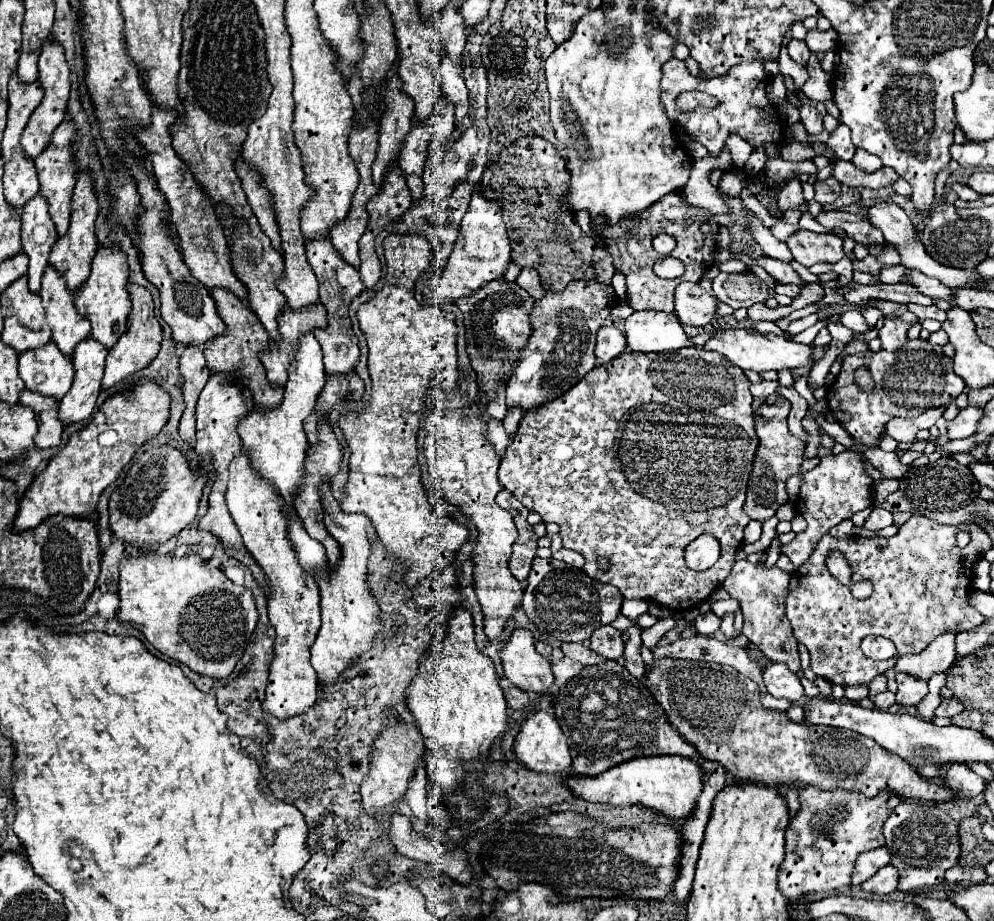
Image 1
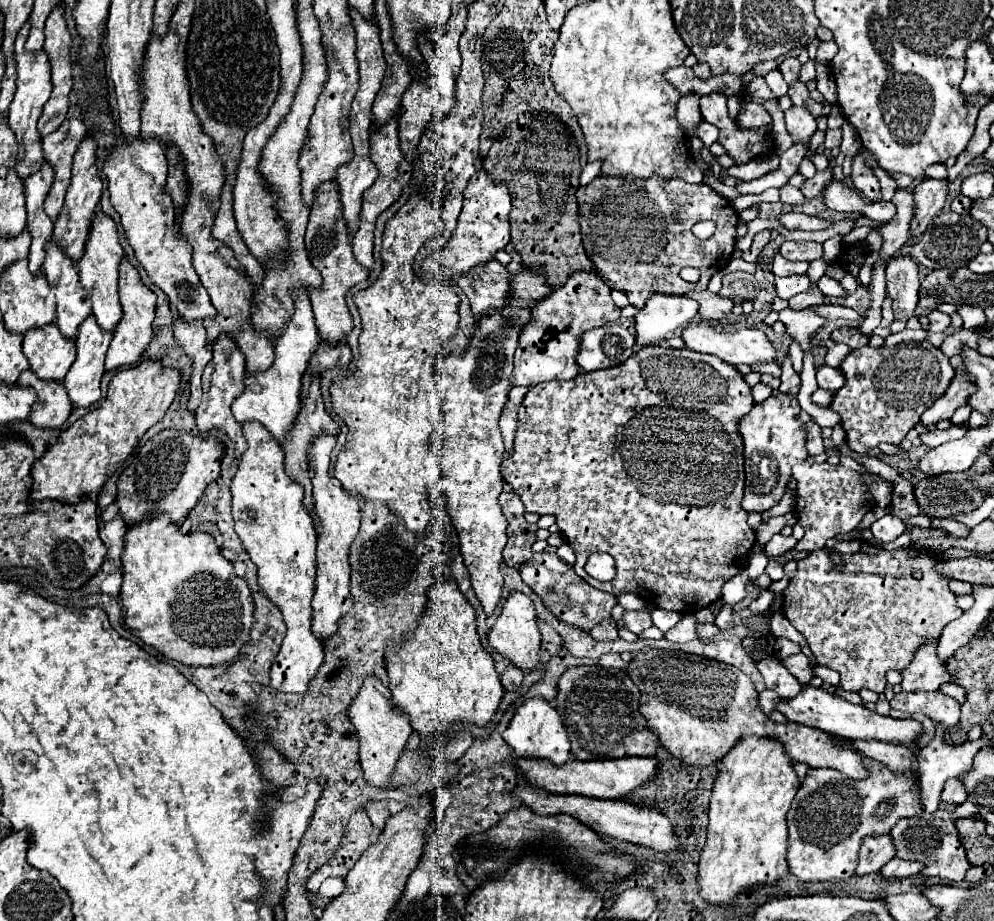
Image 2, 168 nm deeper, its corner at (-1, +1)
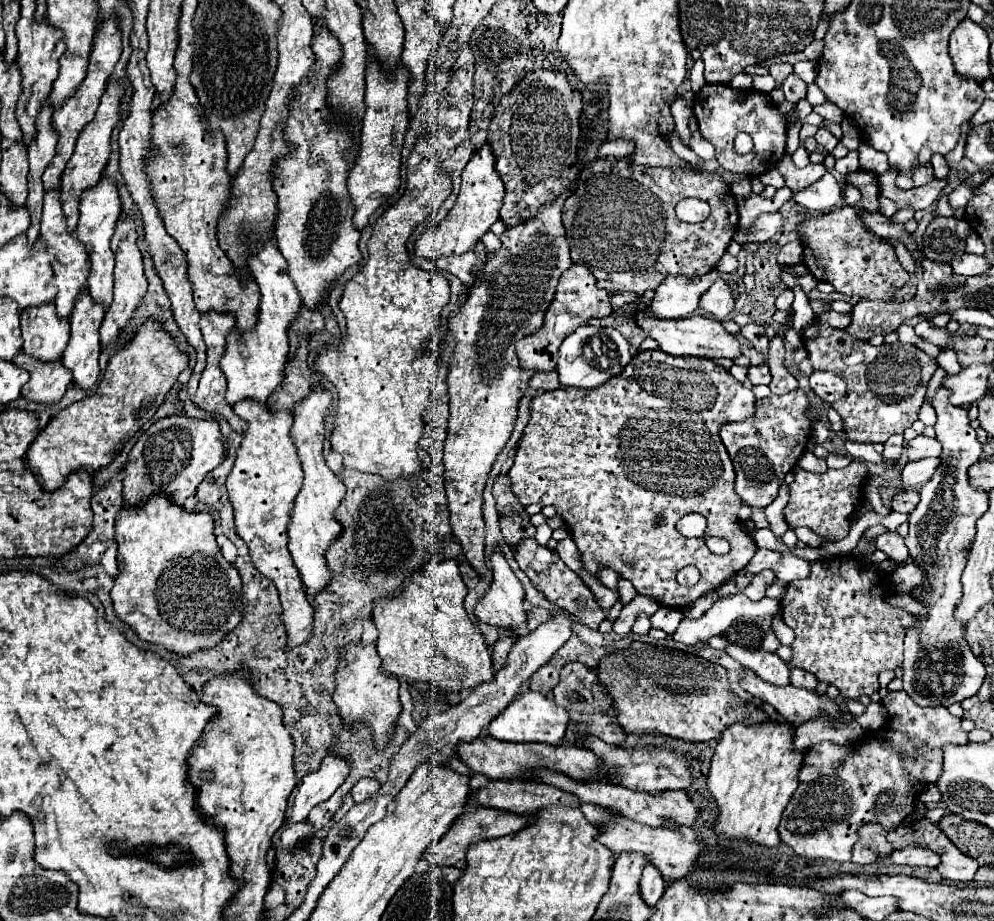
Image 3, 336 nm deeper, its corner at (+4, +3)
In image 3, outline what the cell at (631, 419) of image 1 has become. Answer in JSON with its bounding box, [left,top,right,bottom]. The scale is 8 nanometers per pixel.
[508,350,756,608]

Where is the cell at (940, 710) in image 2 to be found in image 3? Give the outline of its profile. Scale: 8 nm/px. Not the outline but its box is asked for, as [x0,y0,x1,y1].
[778,690,968,862]

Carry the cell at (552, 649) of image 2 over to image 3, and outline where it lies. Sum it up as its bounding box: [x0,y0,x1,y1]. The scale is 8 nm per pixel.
[526,606,550,630]

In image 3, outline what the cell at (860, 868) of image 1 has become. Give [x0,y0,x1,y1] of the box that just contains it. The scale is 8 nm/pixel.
[852,824,892,864]

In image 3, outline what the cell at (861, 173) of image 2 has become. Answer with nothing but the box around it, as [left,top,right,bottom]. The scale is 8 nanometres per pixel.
[796,170,910,302]

